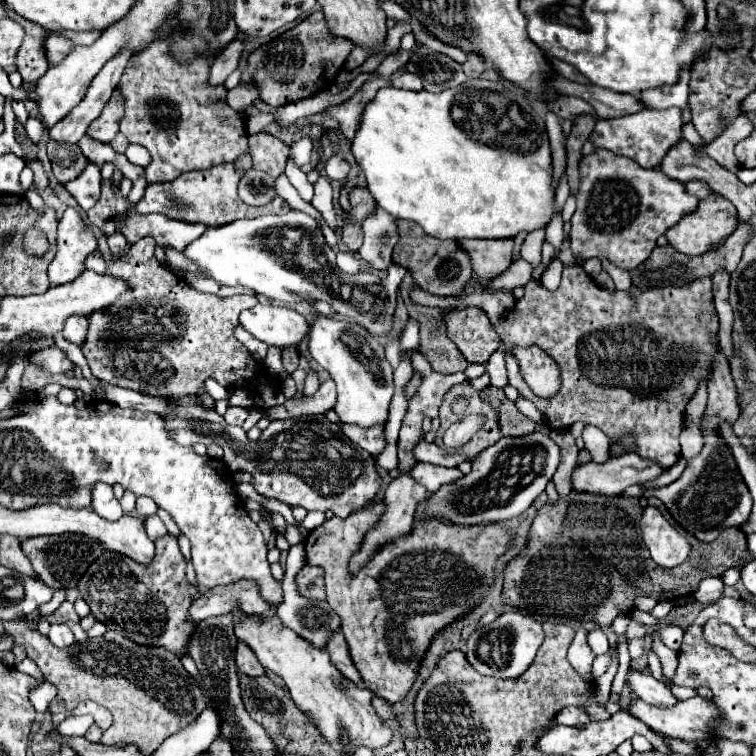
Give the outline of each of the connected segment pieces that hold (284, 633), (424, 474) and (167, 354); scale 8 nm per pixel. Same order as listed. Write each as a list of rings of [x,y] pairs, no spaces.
[[[234,609],[230,613],[236,621],[234,633],[240,641],[244,641],[260,659],[260,663],[280,675],[290,689],[290,695],[300,711],[310,715],[314,719],[314,725],[322,733],[322,737],[342,753],[342,747],[338,745],[340,729],[346,729],[352,739],[352,749],[356,745],[366,745],[370,749],[384,747],[392,739],[392,731],[382,723],[382,719],[374,713],[370,701],[374,693],[370,693],[364,687],[358,687],[350,683],[332,663],[326,655],[324,647],[314,647],[306,639],[302,639],[298,633],[294,633],[290,627],[286,627],[278,615],[248,615],[240,609]]]
[[[418,461],[412,469],[410,469],[412,479],[416,479],[420,485],[424,485],[430,493],[434,493],[440,485],[444,483],[452,483],[454,479],[460,479],[462,473],[458,469],[450,469],[450,467],[438,467],[432,463],[422,463]]]
[[[142,237],[128,249],[127,254],[117,258],[106,271],[108,275],[124,279],[130,287],[130,293],[122,295],[122,299],[114,303],[114,307],[88,315],[90,327],[82,351],[88,359],[92,375],[118,387],[134,389],[144,395],[162,397],[196,395],[200,393],[200,387],[208,377],[216,379],[226,389],[256,391],[262,383],[268,381],[270,375],[266,373],[266,379],[260,375],[260,363],[234,337],[234,329],[240,325],[240,313],[257,305],[258,299],[249,295],[234,295],[220,299],[216,295],[196,291],[184,281],[184,277],[176,277],[158,263],[158,259],[154,257],[154,247],[156,241],[152,237]]]

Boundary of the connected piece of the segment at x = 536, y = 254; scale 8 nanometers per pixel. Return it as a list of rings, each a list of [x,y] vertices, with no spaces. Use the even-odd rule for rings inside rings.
[[[544,229],[532,231],[526,235],[522,247],[520,247],[520,259],[526,259],[528,263],[532,263],[534,267],[540,265],[540,251],[542,251],[542,243],[544,243]]]

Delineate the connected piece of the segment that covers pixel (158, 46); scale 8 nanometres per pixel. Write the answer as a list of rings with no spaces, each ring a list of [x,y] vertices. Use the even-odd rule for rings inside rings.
[[[164,41],[150,43],[146,51],[132,55],[120,79],[120,89],[126,99],[126,115],[122,119],[122,135],[130,143],[144,145],[152,161],[146,167],[146,181],[172,181],[194,169],[210,169],[234,161],[242,151],[248,151],[246,117],[236,113],[226,103],[224,87],[208,85],[210,55],[200,57],[190,65],[172,61]],[[156,115],[182,115],[178,121],[160,121]]]

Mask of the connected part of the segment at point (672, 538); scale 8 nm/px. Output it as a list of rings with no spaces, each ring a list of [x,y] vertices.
[[[656,507],[644,509],[640,529],[650,557],[660,567],[676,567],[690,555],[688,539],[674,525],[670,525]]]

